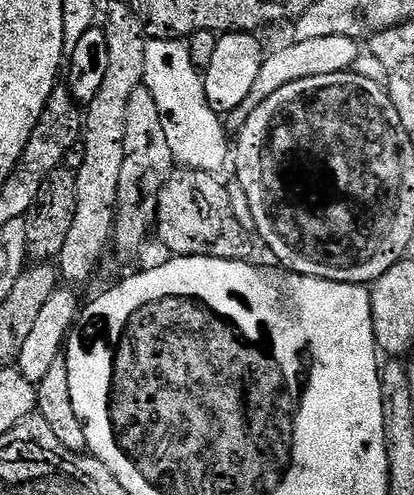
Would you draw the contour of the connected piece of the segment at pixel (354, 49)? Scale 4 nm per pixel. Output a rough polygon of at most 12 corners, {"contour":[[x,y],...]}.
{"contour":[[350,37],[292,41],[265,58],[233,128],[282,85],[350,71],[362,54]]}

